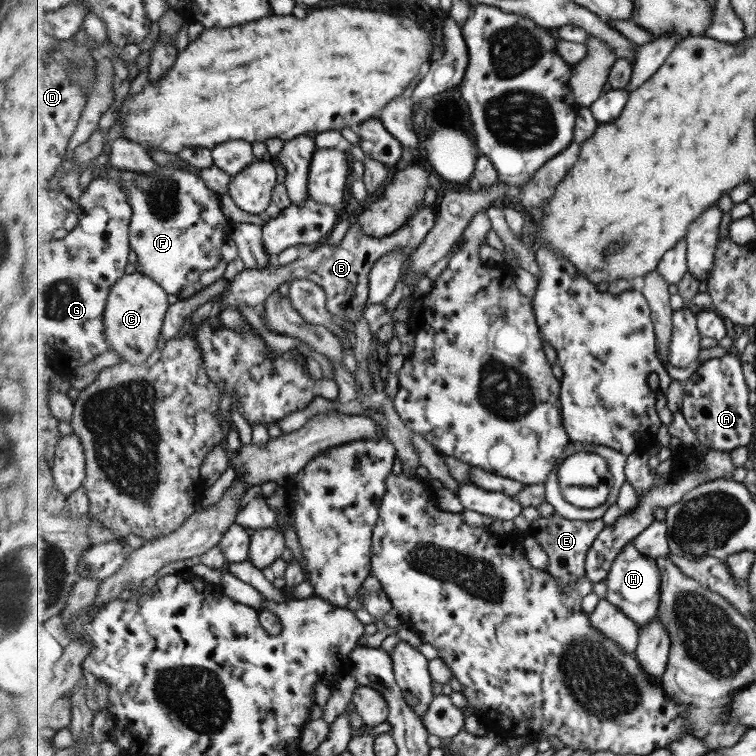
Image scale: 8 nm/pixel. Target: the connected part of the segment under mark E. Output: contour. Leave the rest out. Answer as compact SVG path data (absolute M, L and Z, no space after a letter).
M554 513L549 518L541 518L531 522L530 533L535 541L548 555L547 571L551 572L562 590L569 591L579 582L579 578L586 577L586 558L591 546L598 541L599 534L606 528L603 520L568 520Z

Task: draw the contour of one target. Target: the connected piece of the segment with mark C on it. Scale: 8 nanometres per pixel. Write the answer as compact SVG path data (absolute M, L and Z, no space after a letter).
M140 271L122 276L107 301L105 333L110 350L122 356L124 362L145 363L157 350L157 340L162 336L165 314L170 306L169 293L154 278Z

